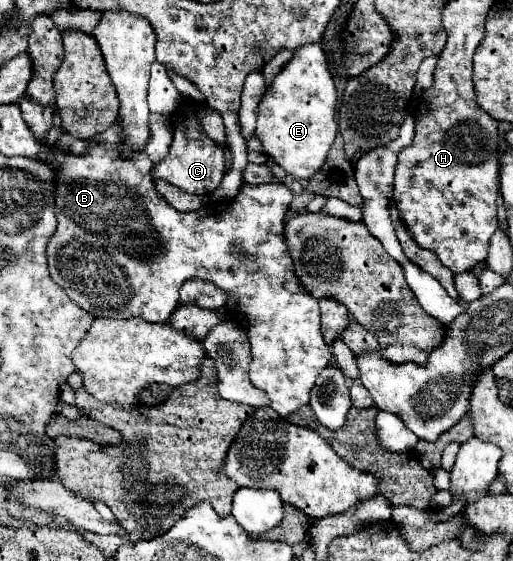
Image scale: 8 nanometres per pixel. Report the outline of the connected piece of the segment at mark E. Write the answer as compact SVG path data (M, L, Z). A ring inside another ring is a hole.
M320 43L302 45L300 49L294 51L294 55L288 49L280 49L264 65L264 79L266 85L270 83L270 79L272 83L268 85L258 105L256 135L246 141L250 155L248 161L266 163L268 159L262 157L262 153L266 153L270 161L280 165L294 179L308 179L324 165L328 149L338 133L338 123L335 118L338 95L334 77L328 71L326 53L322 51ZM256 137L262 141L262 145Z

